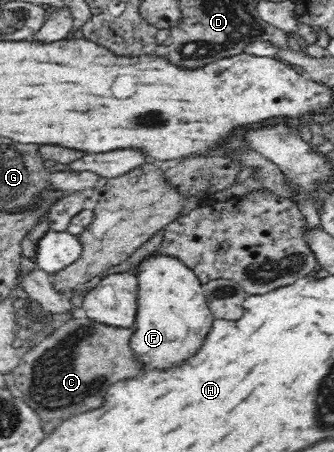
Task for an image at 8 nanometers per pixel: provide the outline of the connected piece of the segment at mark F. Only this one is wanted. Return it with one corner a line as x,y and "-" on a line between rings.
155,257
141,262
137,313
129,347
137,359
151,369
171,369
193,357
203,345
216,320
203,295
202,283
179,259

